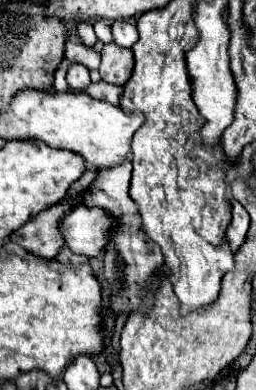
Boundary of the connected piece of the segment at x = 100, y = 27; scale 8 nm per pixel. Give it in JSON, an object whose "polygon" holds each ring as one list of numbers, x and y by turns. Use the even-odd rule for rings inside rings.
{"polygon":[[97,19,97,21,95,21,95,25,93,25,93,29,95,29,95,35,97,35,97,39,99,39,99,41,103,41,103,43,113,41,113,39,111,39,111,27,109,27,109,23,107,23,107,21]]}

